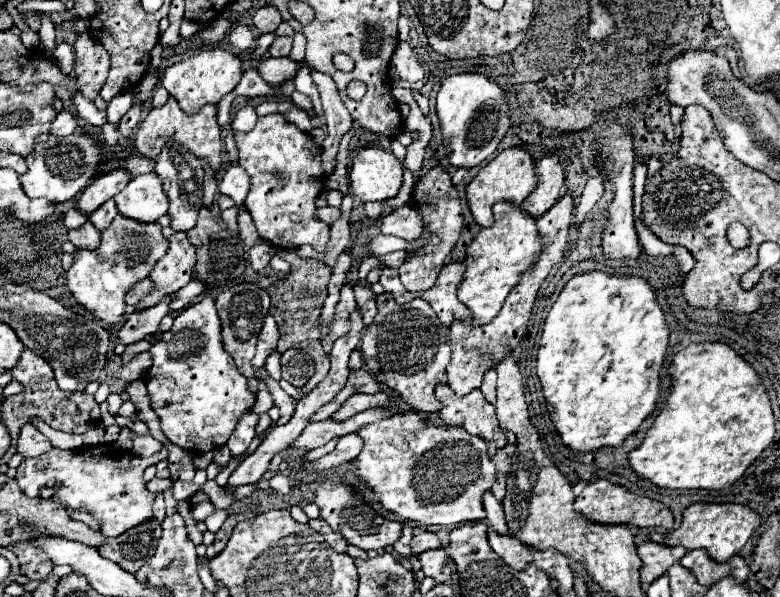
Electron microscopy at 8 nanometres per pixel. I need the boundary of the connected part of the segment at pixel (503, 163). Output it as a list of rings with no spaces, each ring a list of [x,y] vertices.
[[[507,148],[499,152],[487,166],[479,170],[479,174],[469,182],[467,186],[467,202],[475,216],[475,222],[479,226],[491,226],[493,224],[493,212],[491,206],[499,200],[513,200],[521,204],[525,196],[535,188],[537,184],[537,172],[535,172],[535,160],[529,152],[523,148]]]

